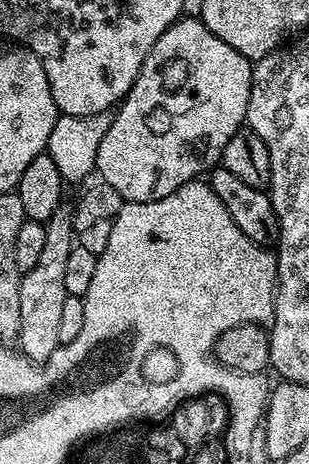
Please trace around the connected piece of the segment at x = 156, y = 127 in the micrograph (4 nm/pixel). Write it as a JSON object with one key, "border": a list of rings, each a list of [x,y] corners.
{"border":[[[179,17],[175,19],[174,24],[158,38],[156,45],[152,45],[152,49],[132,85],[132,89],[123,97],[122,102],[117,104],[112,125],[104,134],[104,139],[99,143],[95,168],[101,182],[112,185],[112,189],[116,189],[116,193],[120,193],[122,200],[127,203],[151,203],[157,199],[168,197],[168,193],[180,189],[180,185],[195,182],[201,176],[198,174],[202,170],[205,172],[207,169],[219,166],[224,153],[224,145],[228,145],[228,141],[232,141],[235,133],[243,130],[246,123],[248,97],[250,96],[250,86],[252,85],[251,70],[251,60],[245,59],[240,53],[236,53],[236,49],[232,49],[232,45],[224,45],[224,41],[220,41],[220,37],[216,37],[216,33],[212,33],[202,24],[201,18]]]}

